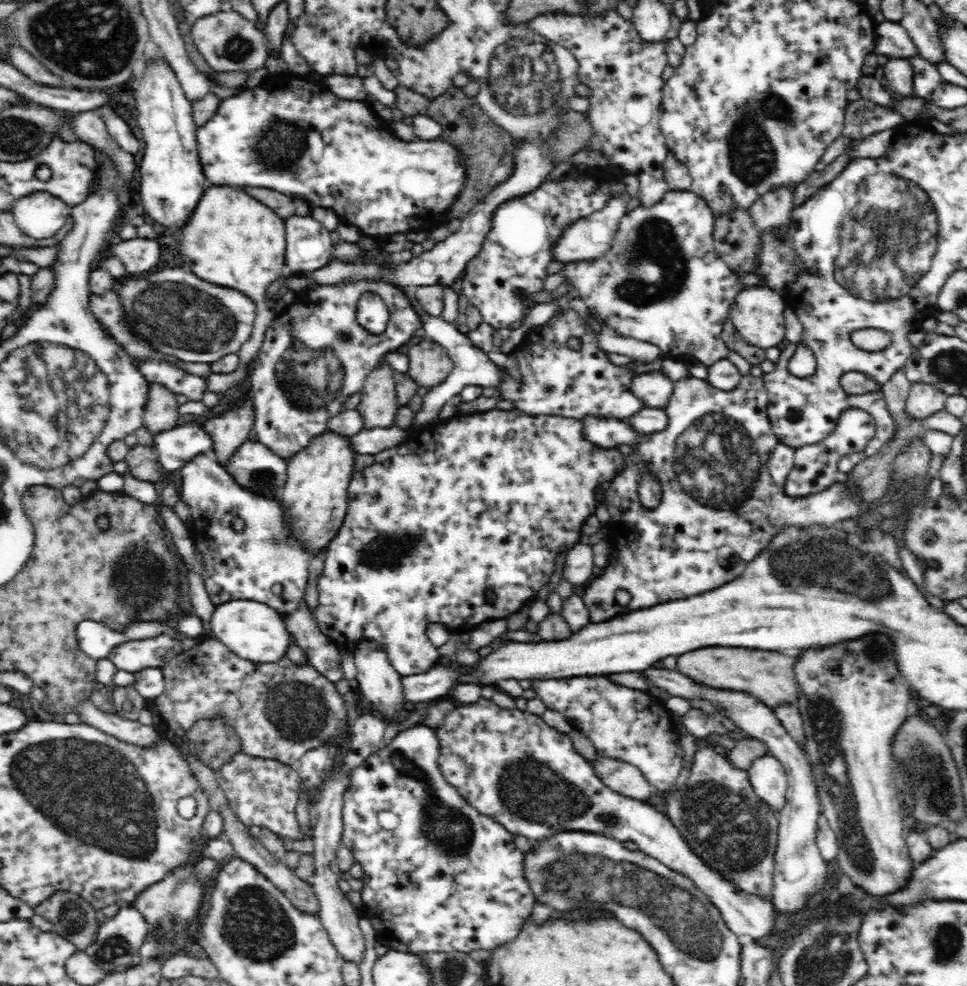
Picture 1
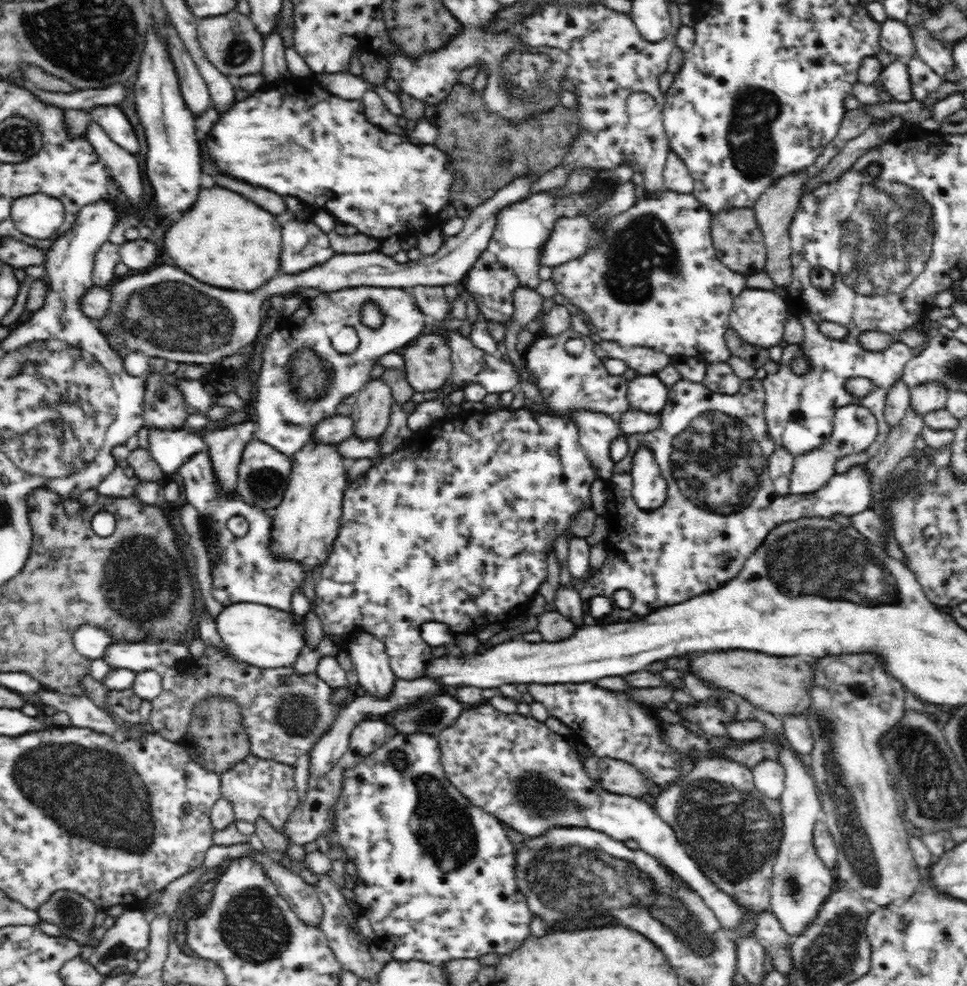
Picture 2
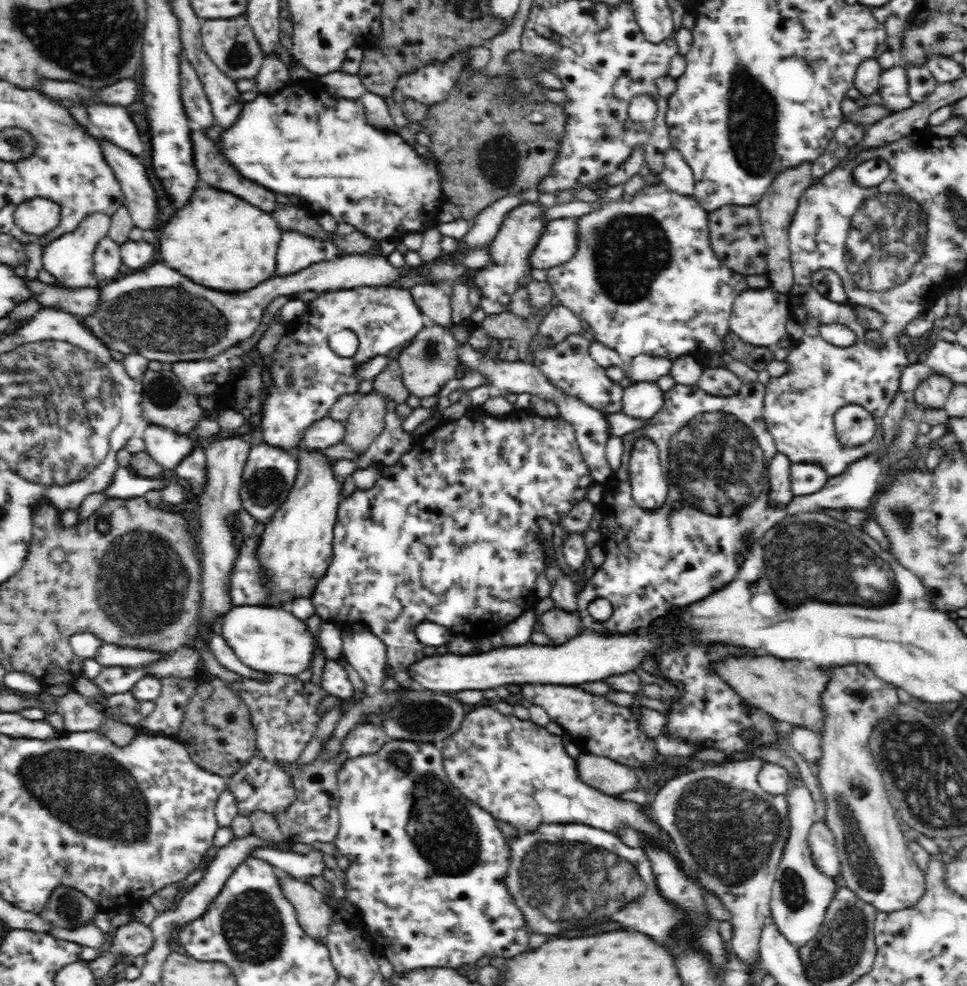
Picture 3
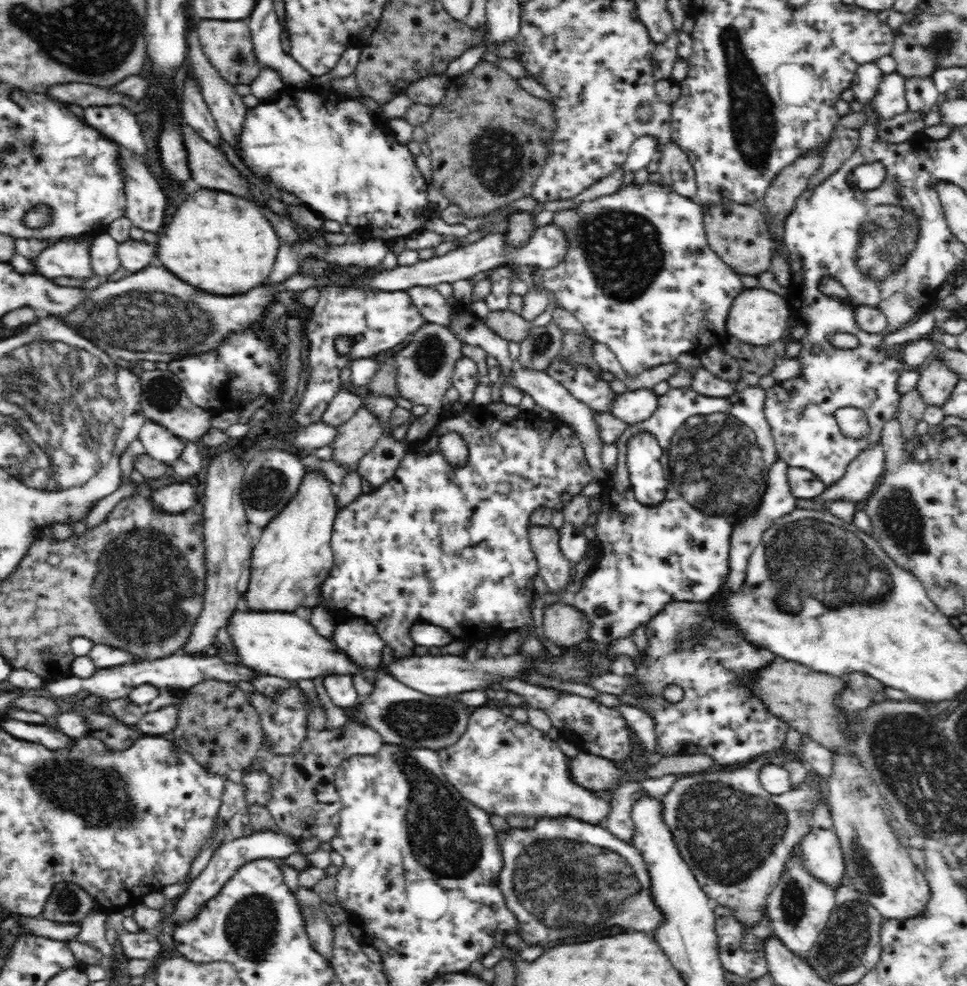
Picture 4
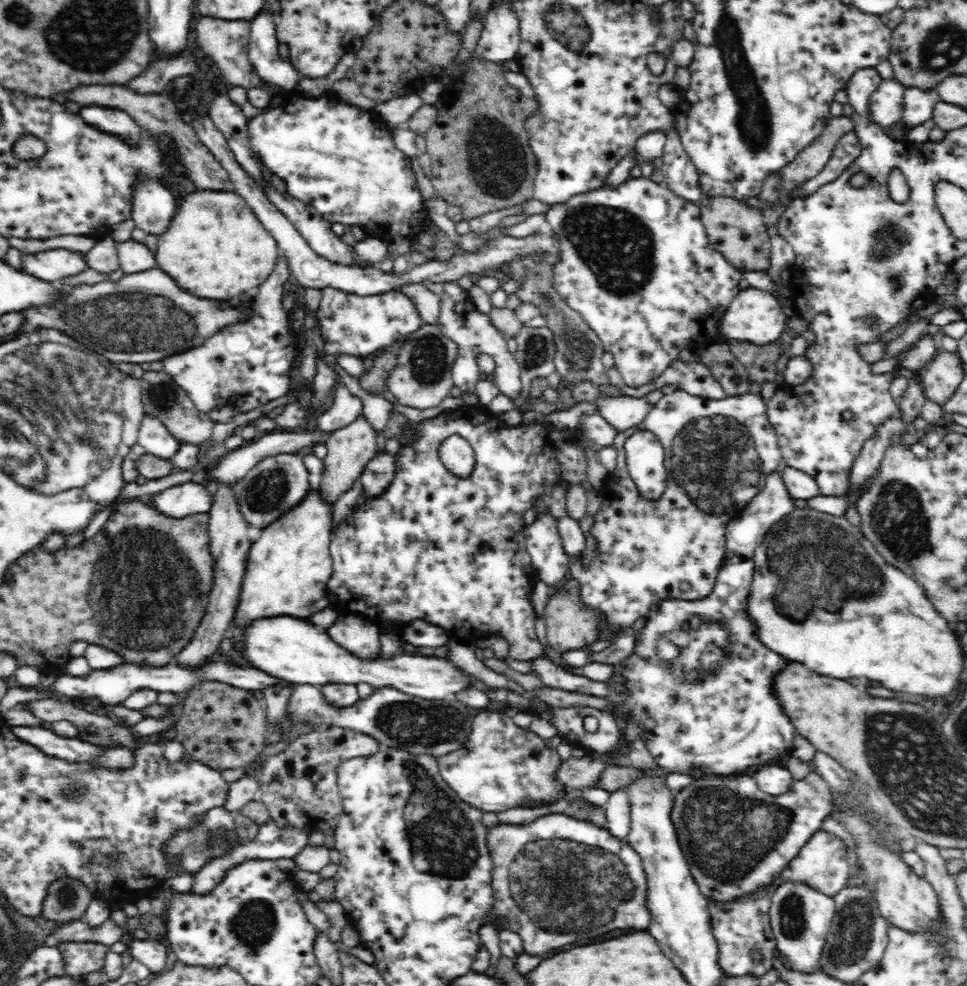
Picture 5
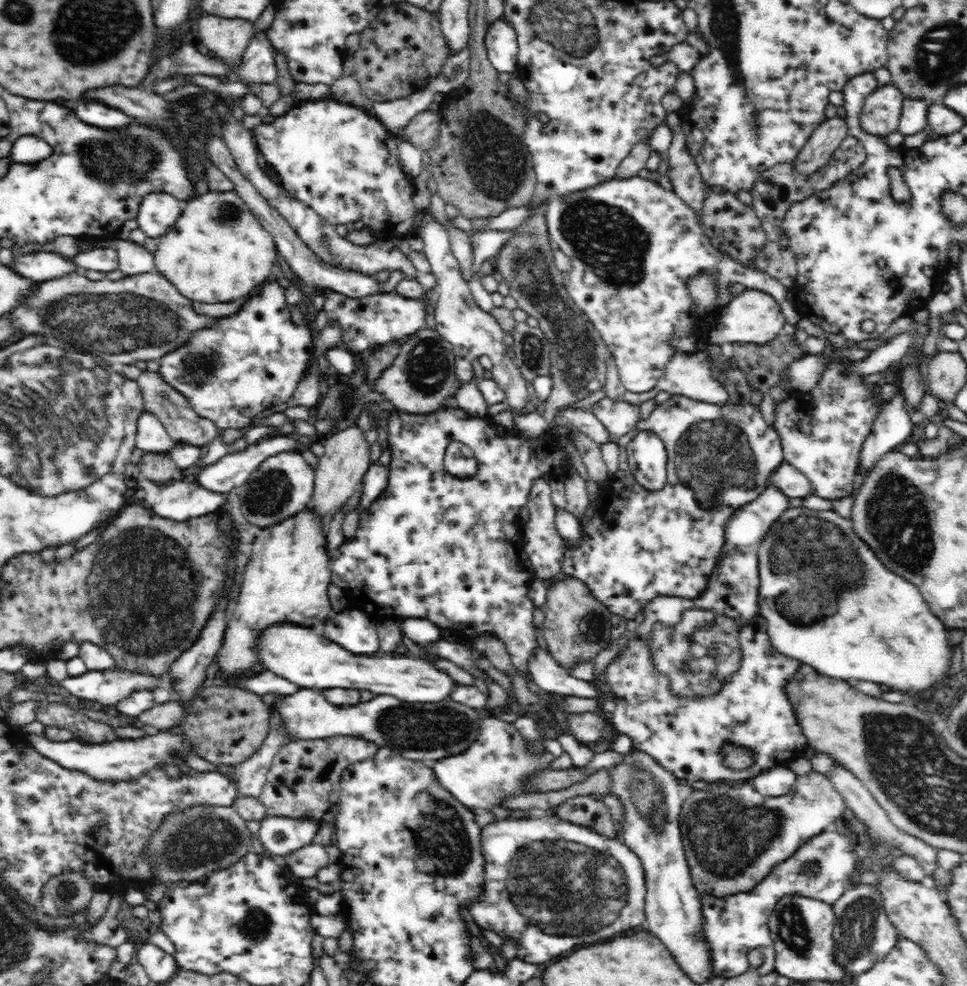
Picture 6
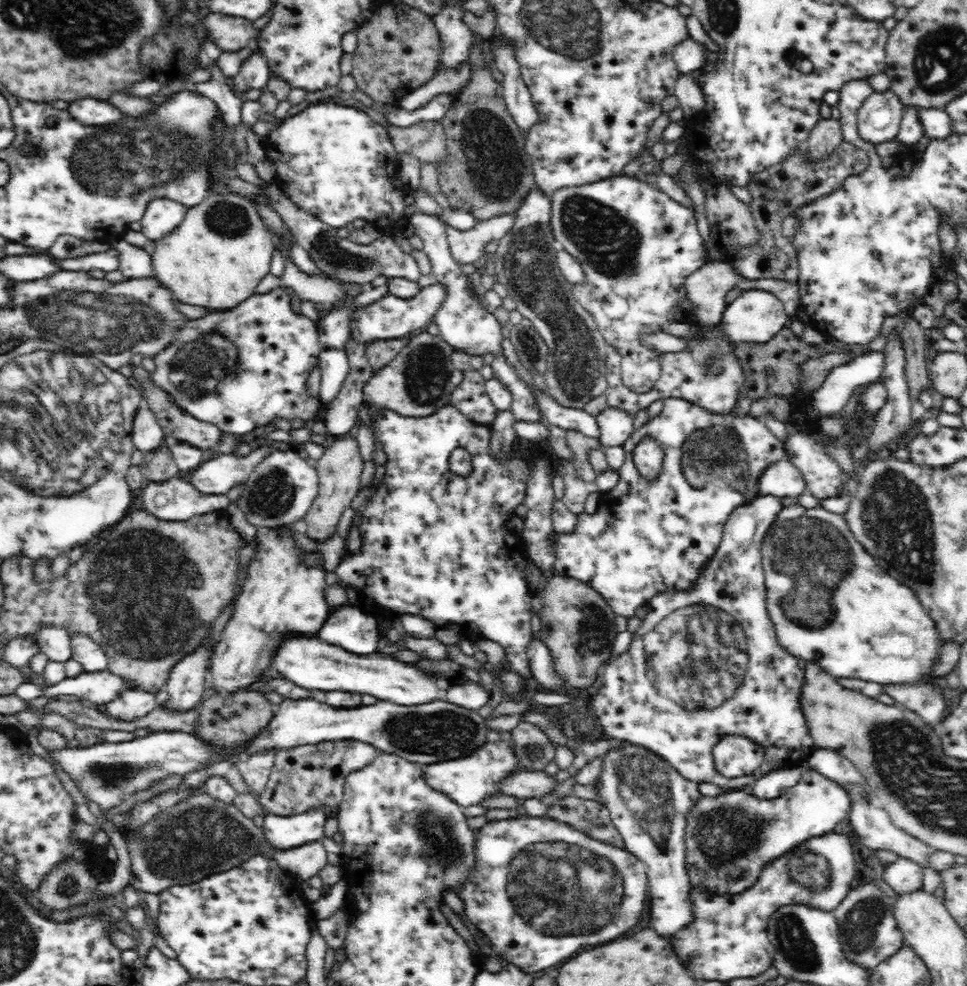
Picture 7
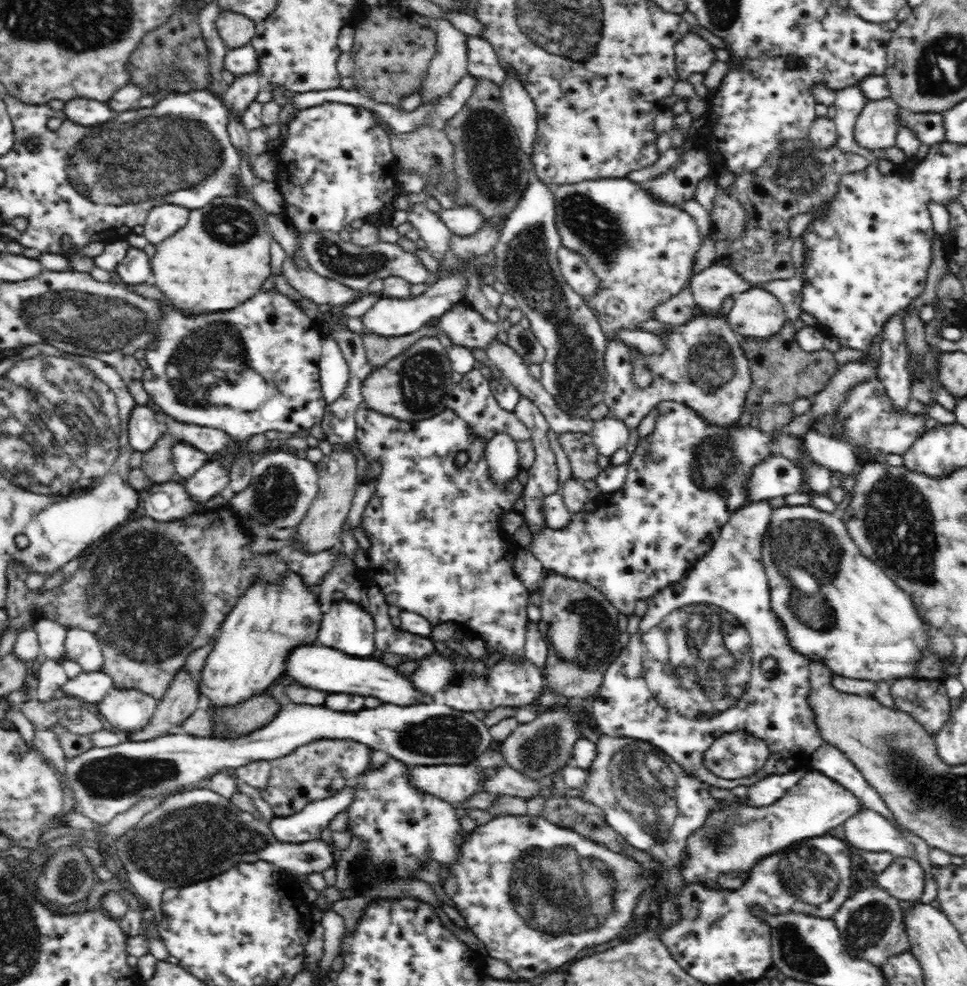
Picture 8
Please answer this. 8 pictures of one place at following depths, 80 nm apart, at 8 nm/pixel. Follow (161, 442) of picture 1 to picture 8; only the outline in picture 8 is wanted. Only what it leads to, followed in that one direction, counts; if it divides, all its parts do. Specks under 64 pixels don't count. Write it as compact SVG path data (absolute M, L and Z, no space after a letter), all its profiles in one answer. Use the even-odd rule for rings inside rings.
M138 405L132 410L127 424L128 440L132 450L146 452L160 438L156 416L148 405Z

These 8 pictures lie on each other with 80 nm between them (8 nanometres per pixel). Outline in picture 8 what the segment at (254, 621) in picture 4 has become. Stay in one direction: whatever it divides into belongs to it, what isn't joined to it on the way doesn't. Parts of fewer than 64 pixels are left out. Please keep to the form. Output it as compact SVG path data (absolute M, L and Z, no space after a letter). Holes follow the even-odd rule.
M304 645L296 648L288 656L285 671L300 685L327 693L374 696L374 698L380 698L383 703L398 706L418 705L424 697L421 691L418 691L413 685L410 678L406 680L406 676L396 674L394 668L384 666L382 662L376 662L376 660L364 660L364 657L344 654L334 647Z

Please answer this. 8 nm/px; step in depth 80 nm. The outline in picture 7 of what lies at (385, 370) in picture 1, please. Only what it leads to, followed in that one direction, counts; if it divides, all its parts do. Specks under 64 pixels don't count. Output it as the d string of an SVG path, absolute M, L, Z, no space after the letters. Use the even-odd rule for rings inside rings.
M352 436L334 440L330 448L325 448L322 458L313 462L317 470L319 491L315 496L310 510L305 514L302 527L306 533L321 544L333 537L337 531L337 524L351 500L360 490L360 474L362 474L362 458L358 450L358 442Z

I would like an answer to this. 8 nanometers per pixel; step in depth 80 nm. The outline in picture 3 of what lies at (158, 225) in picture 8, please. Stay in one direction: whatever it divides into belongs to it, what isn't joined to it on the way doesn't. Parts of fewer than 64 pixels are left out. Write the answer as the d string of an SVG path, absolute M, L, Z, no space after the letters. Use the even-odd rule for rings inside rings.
M103 138L101 145L104 158L120 181L124 204L128 207L135 226L142 230L155 230L158 195L146 174L146 168L136 155L114 143Z

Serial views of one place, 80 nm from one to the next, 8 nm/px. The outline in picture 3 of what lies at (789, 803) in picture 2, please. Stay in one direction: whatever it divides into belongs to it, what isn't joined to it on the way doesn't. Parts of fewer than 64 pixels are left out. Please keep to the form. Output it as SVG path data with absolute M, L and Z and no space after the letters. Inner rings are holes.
M796 782L788 792L788 815L790 816L790 838L787 838L782 858L779 860L777 873L770 900L770 920L776 929L786 937L794 947L804 946L814 939L820 928L827 907L836 894L836 885L830 877L814 865L808 844L810 826L814 823L814 800L804 788L804 782Z

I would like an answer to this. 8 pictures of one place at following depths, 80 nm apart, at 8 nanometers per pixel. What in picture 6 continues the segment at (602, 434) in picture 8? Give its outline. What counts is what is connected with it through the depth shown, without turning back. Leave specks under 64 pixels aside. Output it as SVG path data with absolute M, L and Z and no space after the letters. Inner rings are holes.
M606 397L599 401L591 412L608 431L608 442L617 442L621 436L629 436L638 424L638 410L639 406L624 401L612 401Z

